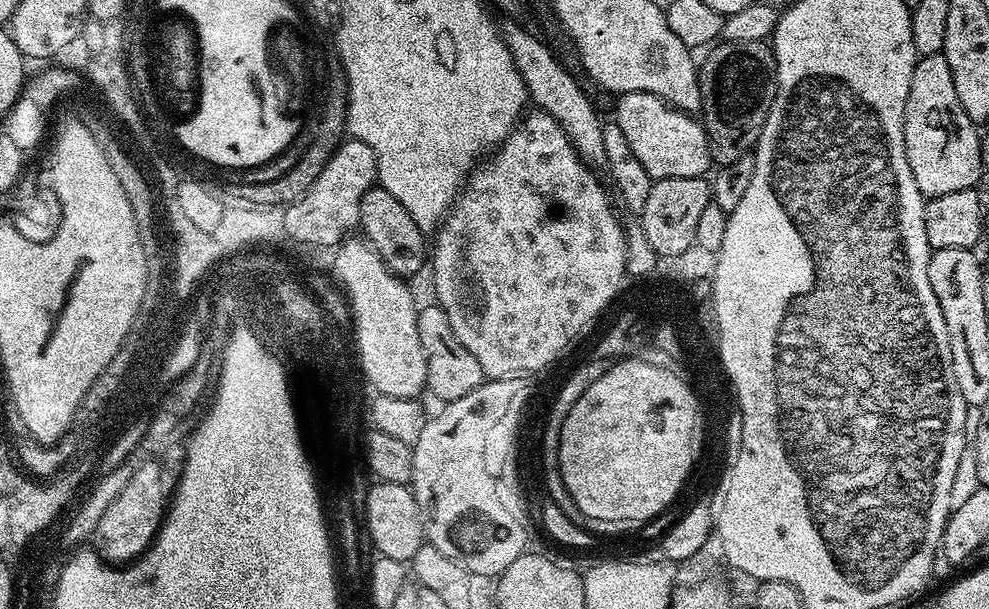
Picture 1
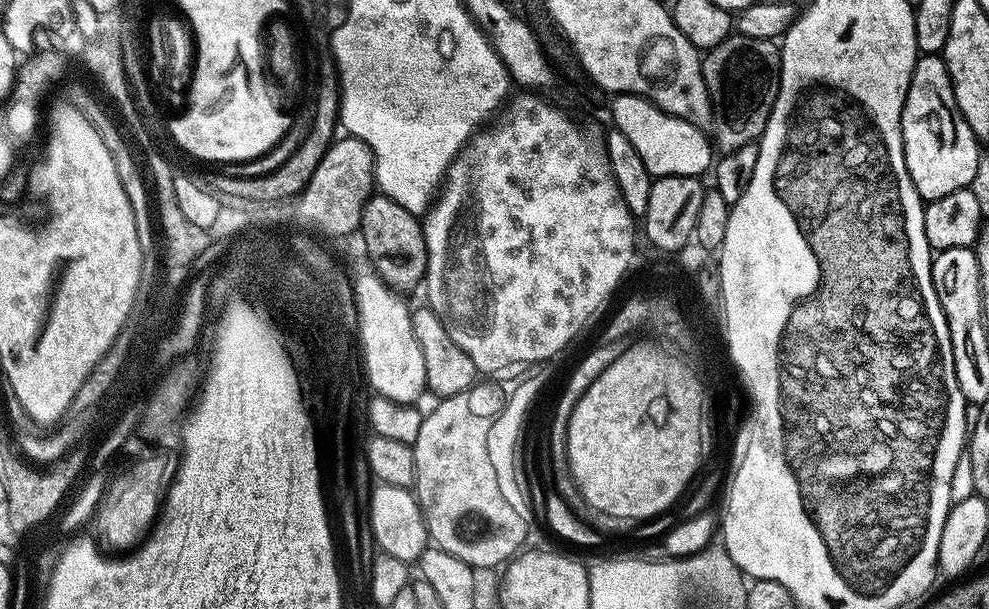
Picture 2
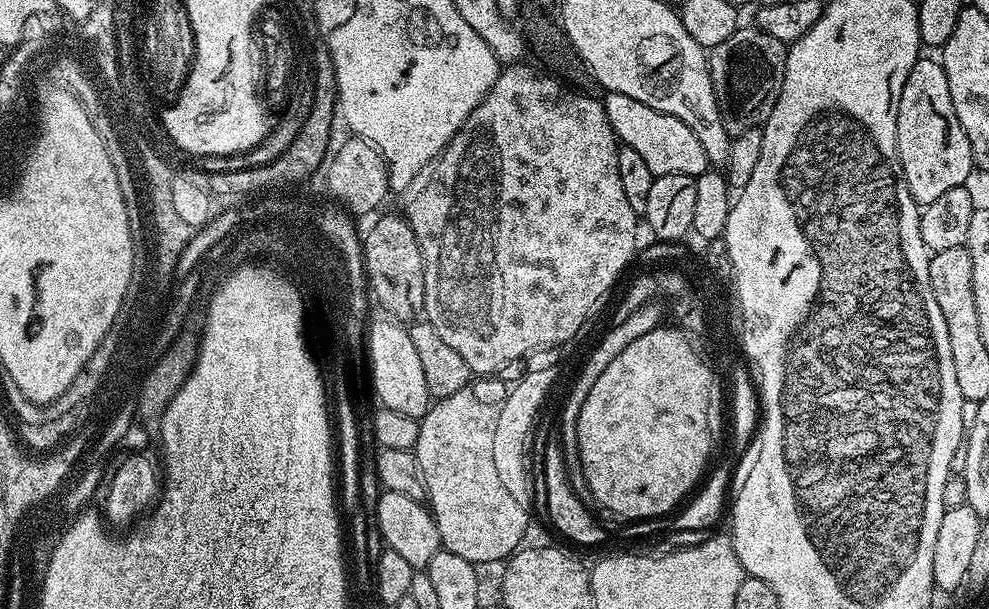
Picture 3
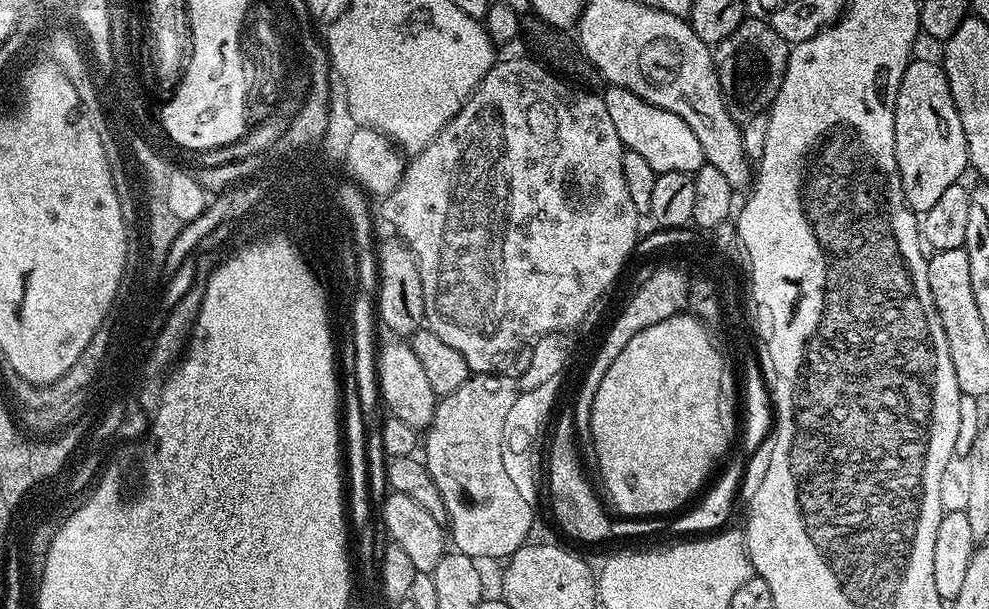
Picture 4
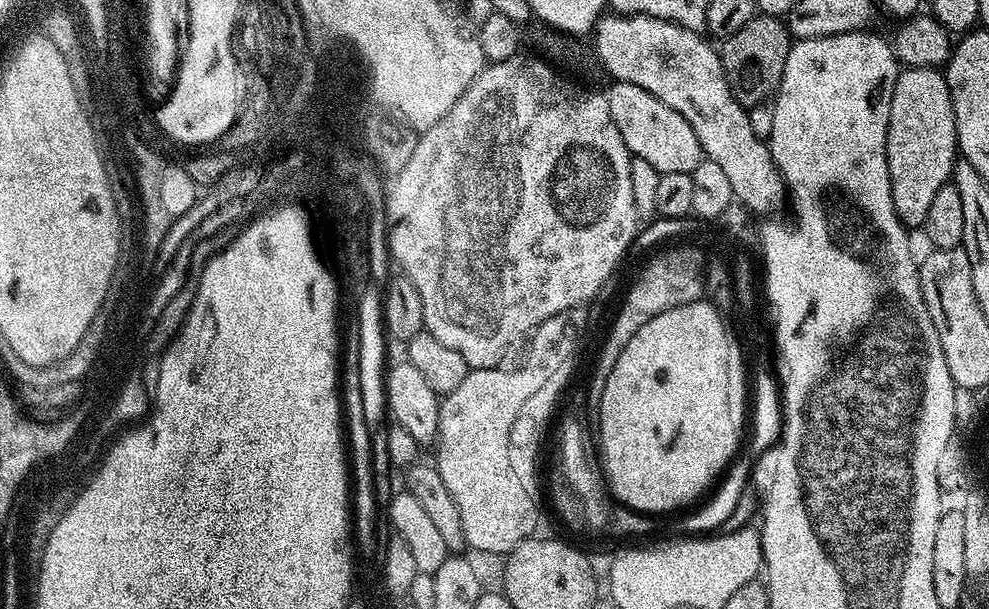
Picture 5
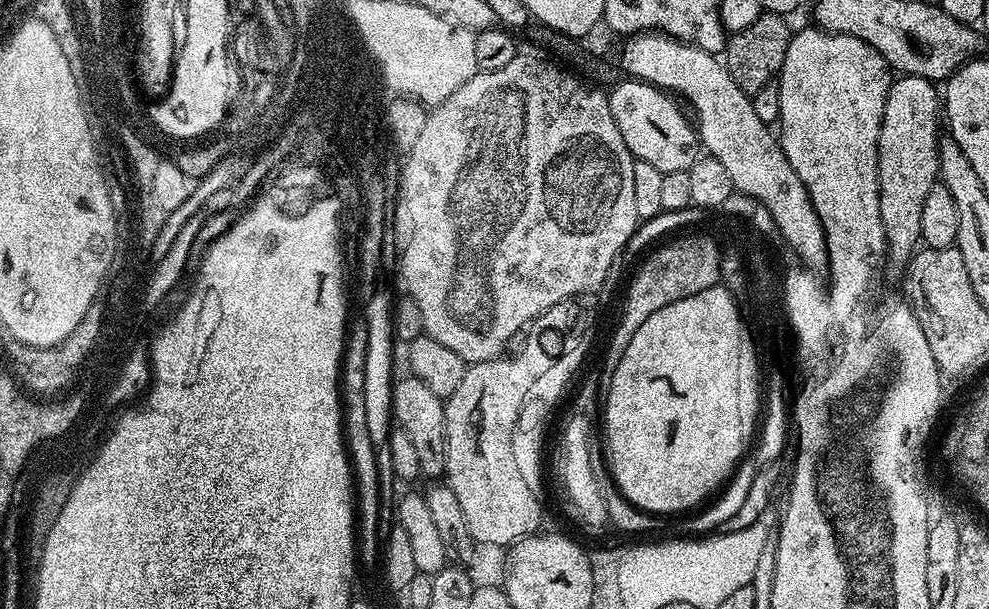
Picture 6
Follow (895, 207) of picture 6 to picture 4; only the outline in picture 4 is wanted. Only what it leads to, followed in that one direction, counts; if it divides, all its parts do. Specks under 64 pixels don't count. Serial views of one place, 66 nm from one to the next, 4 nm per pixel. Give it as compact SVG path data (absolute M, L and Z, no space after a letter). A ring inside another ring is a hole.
M909 60L902 74L902 82L898 86L898 98L894 106L894 158L898 158L898 174L902 178L902 190L909 208L922 214L938 202L939 196L949 186L961 183L960 175L969 171L968 151L966 150L966 134L962 134L962 118L958 118L958 110L954 106L954 98L950 94L950 82L946 78L943 67L932 60Z

